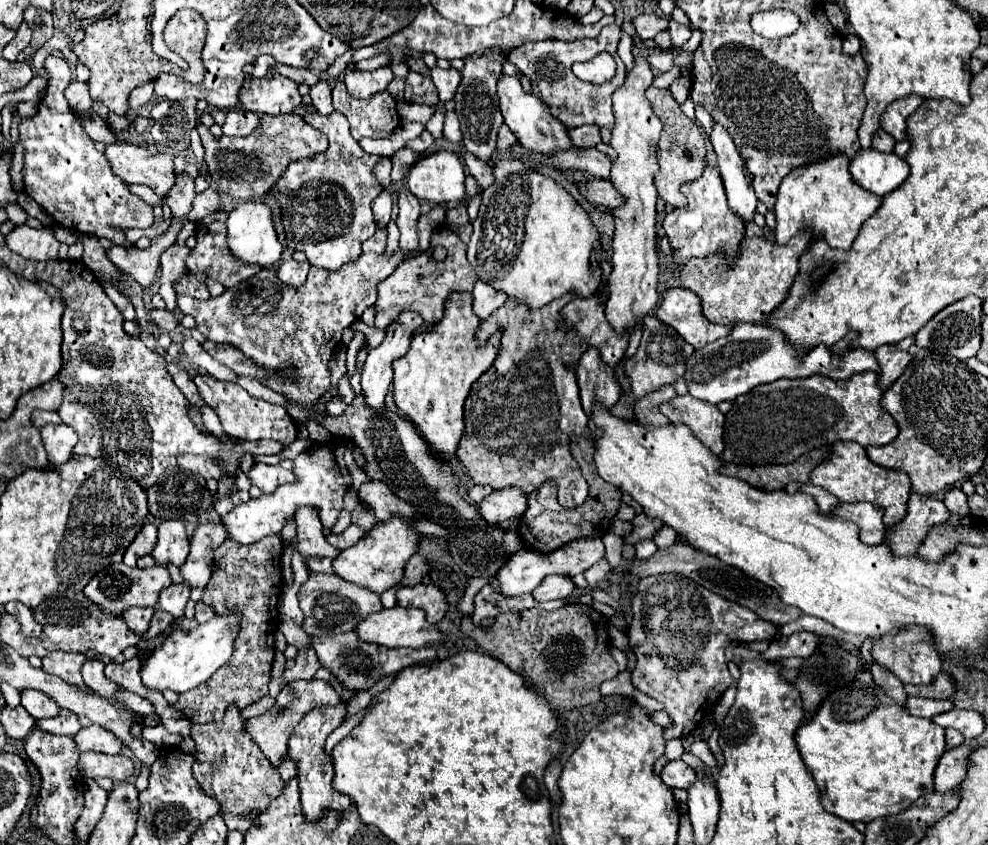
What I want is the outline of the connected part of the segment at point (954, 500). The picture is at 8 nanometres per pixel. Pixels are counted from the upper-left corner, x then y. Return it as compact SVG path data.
M951 488L945 492L943 498L945 506L955 512L955 514L969 514L969 506L967 506L967 496L961 492L961 488Z

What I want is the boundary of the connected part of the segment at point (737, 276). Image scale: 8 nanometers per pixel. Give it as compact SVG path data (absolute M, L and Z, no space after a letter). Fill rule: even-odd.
M799 230L785 246L769 242L765 236L743 238L737 256L731 260L723 252L709 254L707 258L689 258L681 268L681 286L695 292L701 298L703 314L715 324L733 326L735 322L763 324L767 314L783 302L793 278L797 274L797 260L809 248L811 230Z

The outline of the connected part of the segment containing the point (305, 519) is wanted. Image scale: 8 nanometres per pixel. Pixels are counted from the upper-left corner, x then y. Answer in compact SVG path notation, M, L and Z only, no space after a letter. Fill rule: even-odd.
M301 506L295 512L295 524L297 524L297 550L307 562L309 558L331 558L335 560L341 550L333 548L325 534L323 524L319 522L315 510Z

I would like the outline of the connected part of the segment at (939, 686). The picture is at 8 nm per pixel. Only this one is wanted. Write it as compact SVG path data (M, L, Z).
M941 672L939 678L935 678L935 682L931 686L927 686L927 688L905 686L905 690L909 696L927 696L927 698L935 698L935 700L951 700L953 694L957 692L957 684L947 672Z

